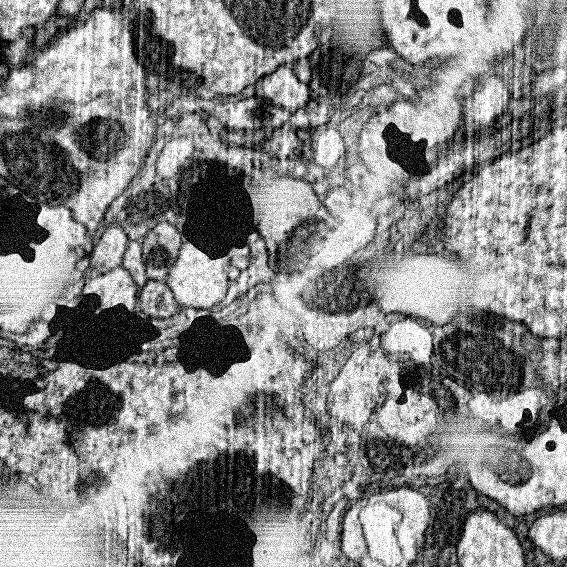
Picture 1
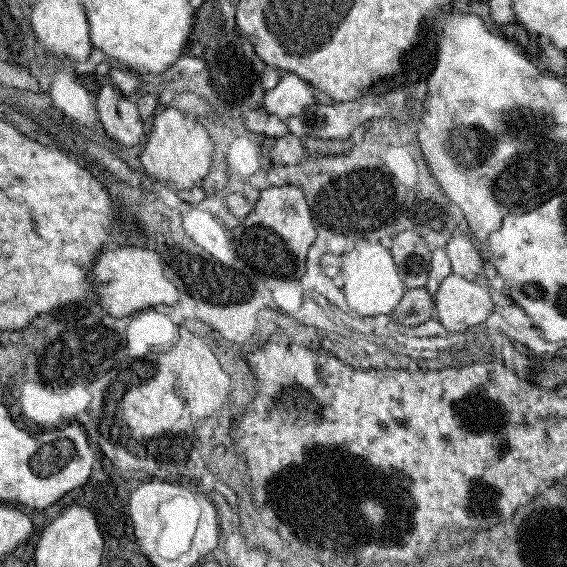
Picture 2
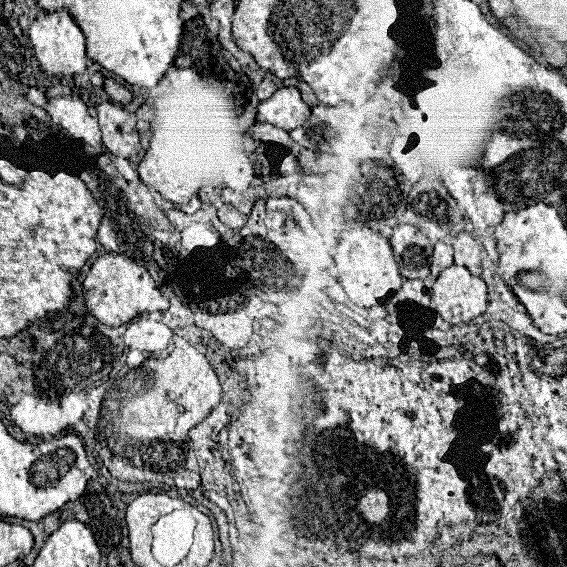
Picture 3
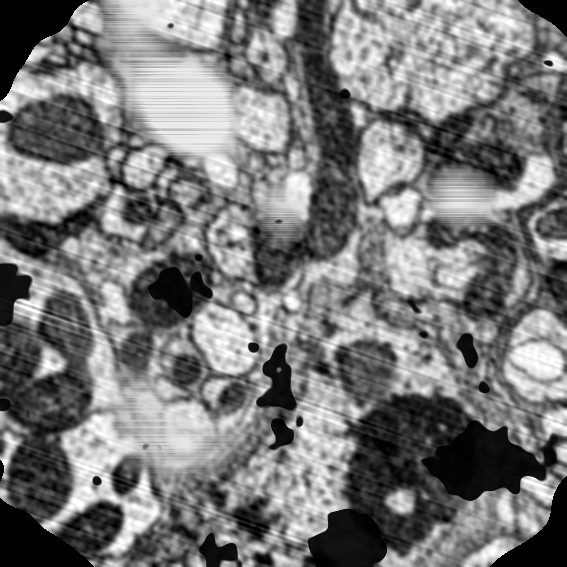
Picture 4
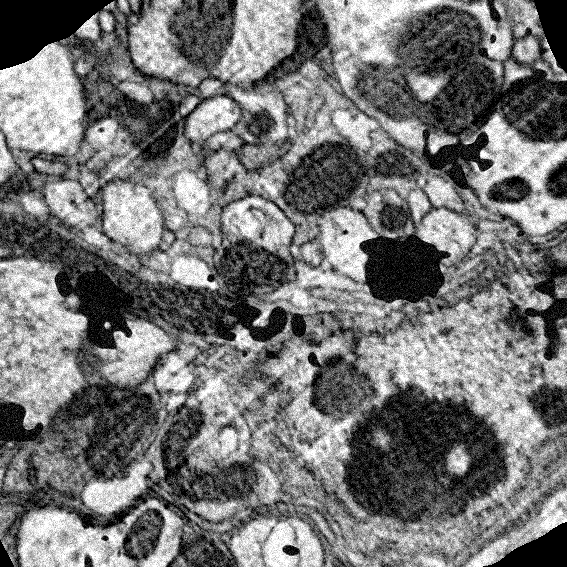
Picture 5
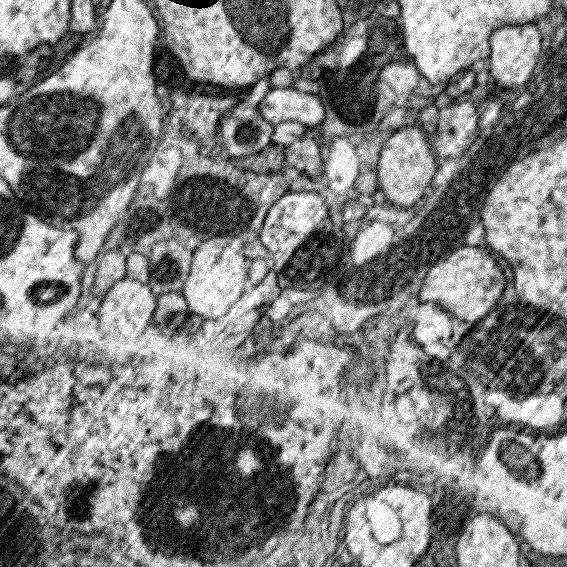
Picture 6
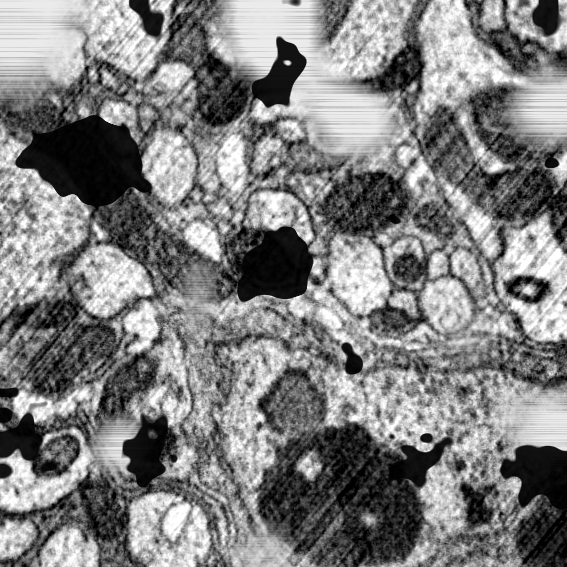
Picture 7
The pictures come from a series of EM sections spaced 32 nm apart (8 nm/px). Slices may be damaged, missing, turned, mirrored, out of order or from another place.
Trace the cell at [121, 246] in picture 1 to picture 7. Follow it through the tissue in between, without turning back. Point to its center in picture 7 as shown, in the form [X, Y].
[464, 267]

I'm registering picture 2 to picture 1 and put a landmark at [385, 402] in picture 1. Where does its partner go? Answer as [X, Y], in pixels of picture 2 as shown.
[174, 395]

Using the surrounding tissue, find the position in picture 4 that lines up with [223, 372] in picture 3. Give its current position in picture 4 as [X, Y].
[381, 291]

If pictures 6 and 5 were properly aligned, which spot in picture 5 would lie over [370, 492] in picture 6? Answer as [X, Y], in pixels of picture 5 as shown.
[280, 516]

